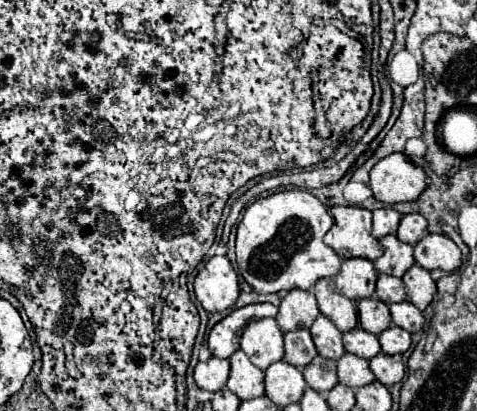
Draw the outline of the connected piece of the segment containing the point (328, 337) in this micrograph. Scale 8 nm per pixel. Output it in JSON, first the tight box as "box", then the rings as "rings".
{"box":[311,314,345,360],"rings":[[[323,314],[317,316],[317,320],[311,326],[311,336],[313,336],[313,342],[317,346],[317,352],[323,358],[339,360],[345,354],[345,348],[341,342],[341,332],[327,316],[323,316]]]}

